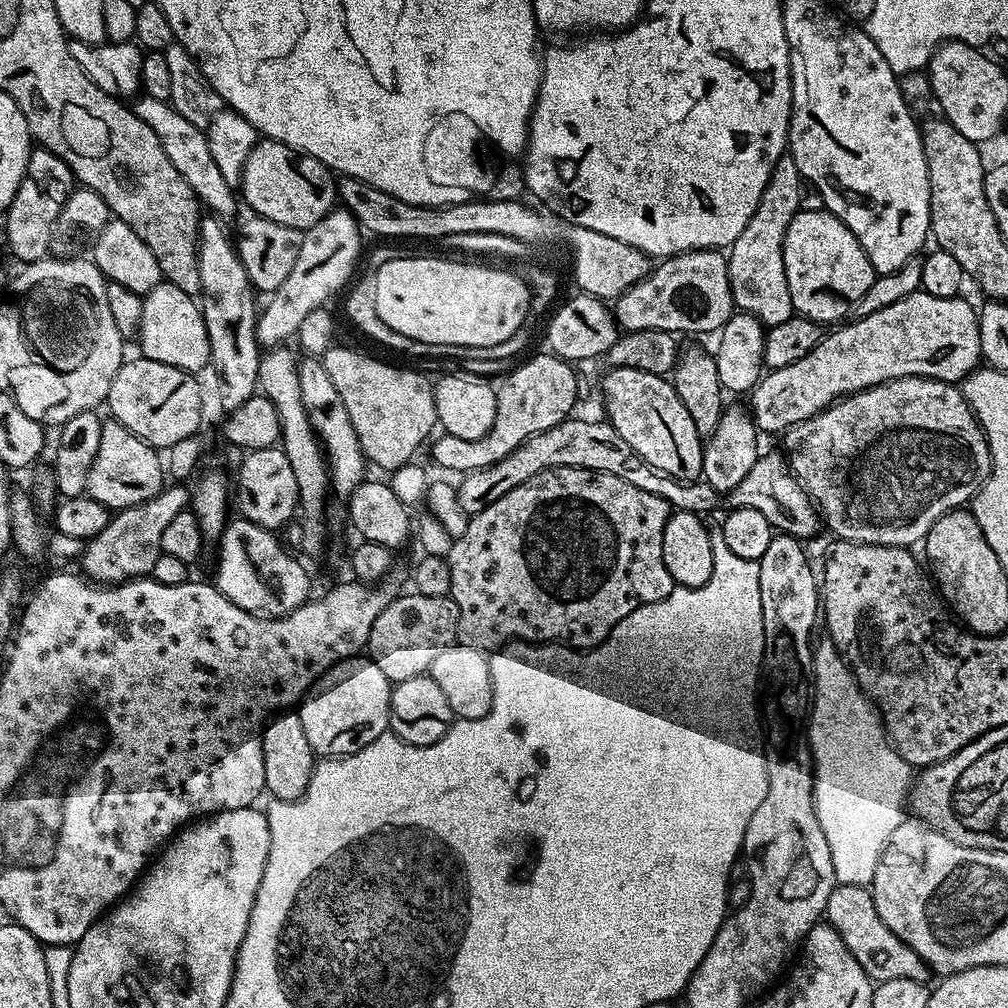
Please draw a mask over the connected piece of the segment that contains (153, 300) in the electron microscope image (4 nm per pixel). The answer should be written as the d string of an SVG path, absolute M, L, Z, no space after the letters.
M162 282L154 286L147 296L143 297L140 318L139 355L146 360L166 362L166 366L174 366L183 372L200 374L209 367L210 338L206 334L206 322L200 312L200 305L190 294L178 290L178 286Z

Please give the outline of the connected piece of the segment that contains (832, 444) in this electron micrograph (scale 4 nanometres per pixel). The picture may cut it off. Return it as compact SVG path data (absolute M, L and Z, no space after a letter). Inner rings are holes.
M907 376L897 380L887 380L856 392L853 396L837 399L836 403L824 408L818 414L798 422L794 427L783 433L783 451L786 459L796 477L804 486L808 497L816 505L823 523L828 524L830 531L840 540L851 540L854 544L881 544L882 546L898 546L908 548L912 544L919 545L928 531L948 512L957 511L961 506L967 505L972 497L984 487L984 482L992 474L992 455L990 454L990 441L984 437L976 415L964 397L963 391L958 390L956 384L947 384L945 380L931 380L921 376Z

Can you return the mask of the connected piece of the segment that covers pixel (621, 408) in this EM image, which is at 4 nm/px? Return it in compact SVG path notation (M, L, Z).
M608 368L604 376L604 408L609 424L626 438L634 450L650 466L662 470L679 480L699 480L704 470L705 441L694 430L682 398L665 377L655 376L646 370Z

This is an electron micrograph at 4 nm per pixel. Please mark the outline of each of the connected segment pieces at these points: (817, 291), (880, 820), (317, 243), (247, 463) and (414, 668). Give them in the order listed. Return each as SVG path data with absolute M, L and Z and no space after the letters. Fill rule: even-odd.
M819 211L796 213L786 230L782 258L793 309L815 324L832 326L843 321L847 317L844 315L859 305L878 273L873 270L851 230L834 213Z
M830 642L823 643L815 645L812 657L814 699L811 701L812 721L806 727L814 769L812 800L820 800L820 808L824 808L824 812L817 812L818 826L822 826L822 834L826 834L826 846L830 846L837 881L868 886L874 878L878 858L882 858L882 850L886 842L890 842L890 834L894 834L894 830L898 830L900 823L906 819L906 801L914 783L914 769L892 747L876 705L864 695L840 651Z
M343 206L333 207L313 228L303 233L304 241L298 250L298 262L294 262L290 278L286 278L286 282L282 282L282 286L278 286L267 297L268 305L265 308L263 305L262 311L257 315L256 341L261 349L278 348L288 342L291 336L293 339L310 310L325 307L331 296L336 296L341 291L340 296L349 287L356 259L360 256L360 236L362 237L360 225Z
M273 446L254 450L245 455L240 464L240 473L234 476L234 500L240 503L239 515L269 530L280 527L298 512L298 482L294 482L294 470L290 470L290 458L286 458L283 447Z
M401 594L374 618L374 626L370 626L370 638L366 645L369 660L386 674L393 685L406 682L406 678L414 678L427 673L430 662L441 650L446 650L456 640L458 626L458 606L451 595L442 598L426 598L415 594Z

